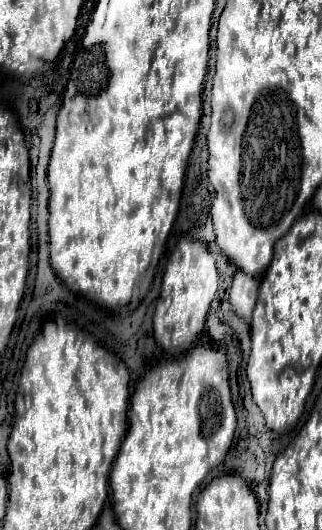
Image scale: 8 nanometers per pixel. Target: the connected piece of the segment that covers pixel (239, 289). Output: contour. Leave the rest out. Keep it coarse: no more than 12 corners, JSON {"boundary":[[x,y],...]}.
{"boundary":[[236,270],[230,304],[250,322],[260,280]]}

